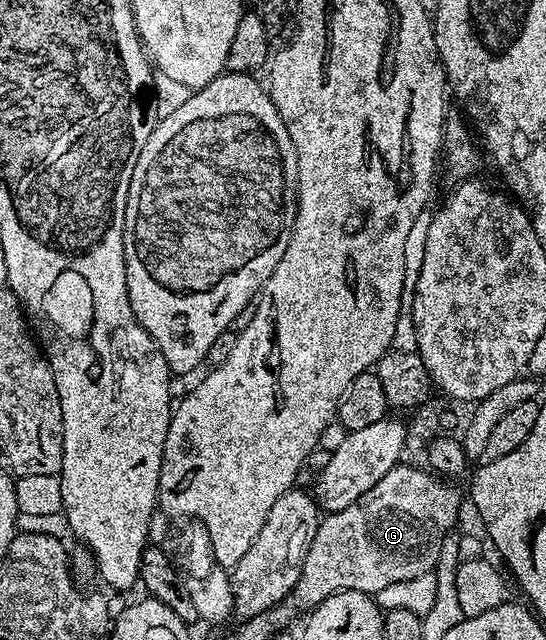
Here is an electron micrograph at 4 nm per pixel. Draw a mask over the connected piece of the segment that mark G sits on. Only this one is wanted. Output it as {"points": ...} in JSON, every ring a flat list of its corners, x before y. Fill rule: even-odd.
{"points":[[399,462,387,470,387,474,383,474,383,478,379,478,379,482,375,482,367,494,351,502,351,506,343,506,343,510,328,513,318,523,317,533,305,552,299,582,295,582,291,593,295,607,312,610,336,592,375,594,379,590,387,590,387,586,395,586,395,582,408,582,410,578,427,576,434,571,443,538,458,527,457,515,461,512,463,492,453,485,456,483,446,482,440,475,430,474,424,467,412,468,405,463]]}

